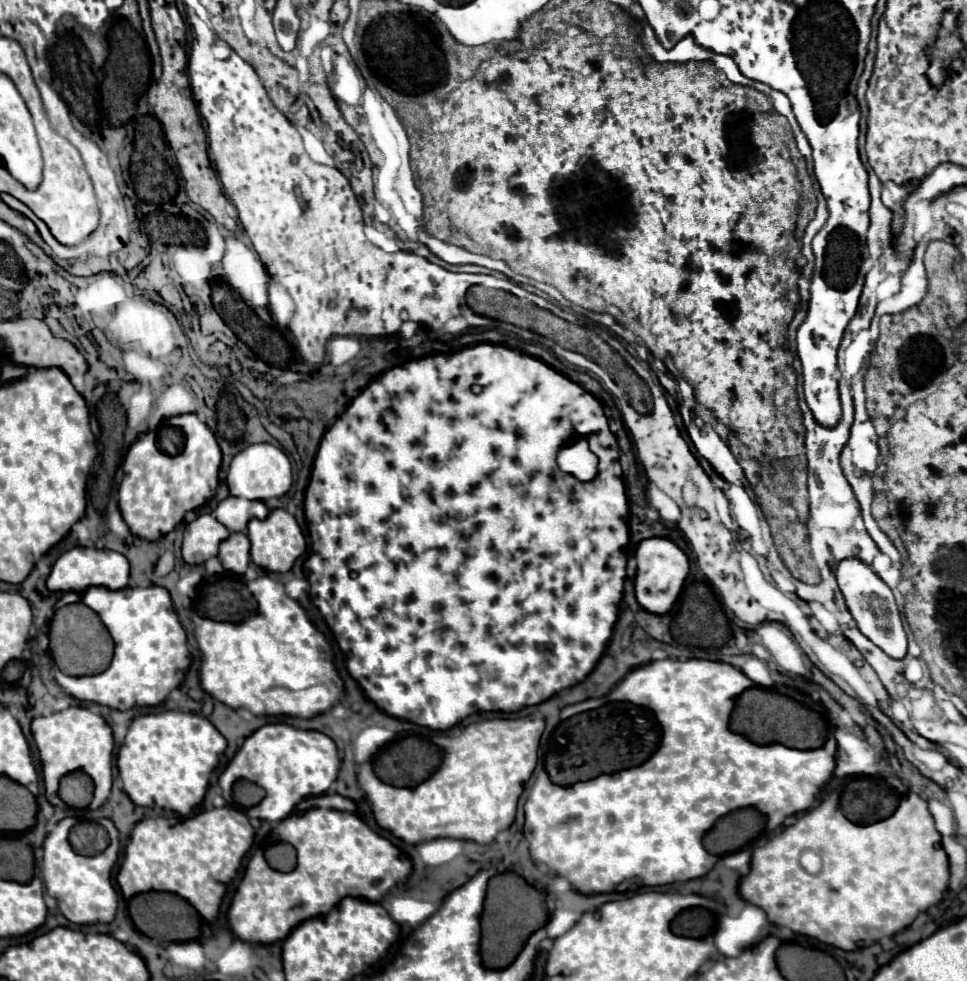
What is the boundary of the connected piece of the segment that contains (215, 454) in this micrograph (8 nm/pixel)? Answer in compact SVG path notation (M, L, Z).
M193 413L173 417L171 427L177 427L183 433L177 455L161 451L157 447L157 435L151 431L131 445L123 465L125 477L119 487L119 509L131 533L147 541L157 541L167 535L183 521L187 511L207 503L219 485L221 449L209 427Z

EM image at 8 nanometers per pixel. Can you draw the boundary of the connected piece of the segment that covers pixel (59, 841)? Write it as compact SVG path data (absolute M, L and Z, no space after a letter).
M65 817L63 821L59 821L55 831L51 831L43 843L45 889L51 897L57 899L59 911L71 923L79 923L79 925L83 925L83 923L111 923L117 913L117 891L111 885L111 871L113 871L117 857L119 857L119 834L110 819L101 818L98 823L106 829L110 838L109 847L101 855L85 857L85 855L79 855L73 851L67 835L69 835L69 829L75 825L75 817Z

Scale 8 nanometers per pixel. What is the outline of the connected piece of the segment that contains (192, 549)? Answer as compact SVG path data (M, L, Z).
M201 515L185 527L183 535L183 559L189 565L201 565L215 557L221 541L229 537L225 525L221 525L213 515Z

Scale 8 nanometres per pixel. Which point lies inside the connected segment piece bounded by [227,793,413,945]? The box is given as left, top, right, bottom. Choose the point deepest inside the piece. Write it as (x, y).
(338, 856)

